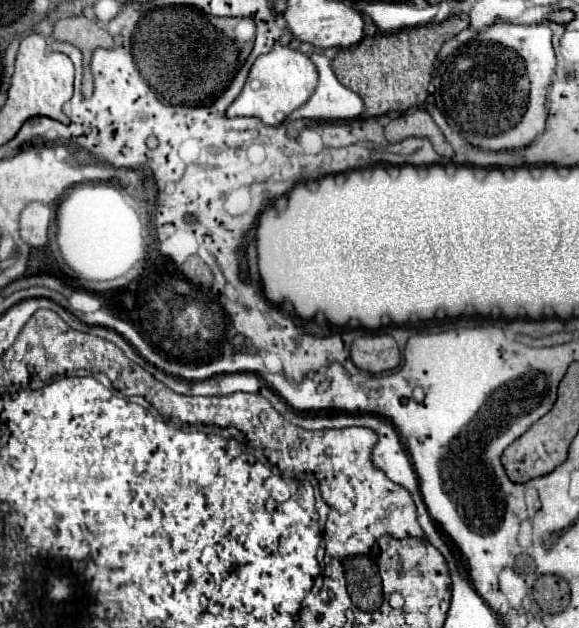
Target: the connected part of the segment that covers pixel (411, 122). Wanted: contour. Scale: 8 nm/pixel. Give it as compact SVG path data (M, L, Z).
M413 109L397 119L393 119L387 127L385 127L385 137L389 143L399 143L407 137L425 137L429 141L433 141L433 147L439 155L451 159L453 157L453 149L447 143L445 135L441 133L441 129L435 125L435 121L431 119L431 115L423 109Z

